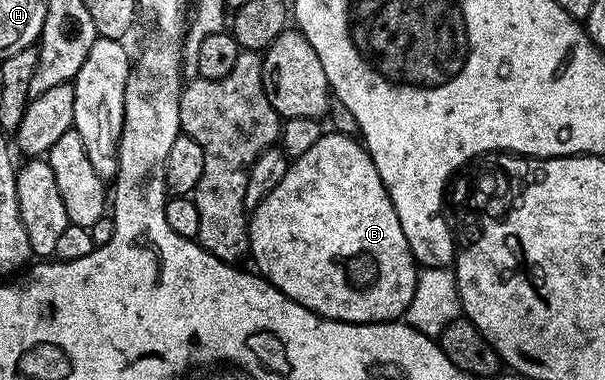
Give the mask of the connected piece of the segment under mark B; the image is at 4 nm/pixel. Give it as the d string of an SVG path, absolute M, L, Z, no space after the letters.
M325 132L302 156L291 159L286 176L251 211L248 219L248 248L251 261L256 261L255 269L274 288L278 288L290 300L302 304L302 308L310 308L323 318L339 322L394 322L403 319L408 313L408 305L414 296L418 263L410 252L410 244L406 244L406 232L402 232L402 224L398 224L398 212L394 212L394 204L382 184L382 176L378 176L378 168L374 168L374 160L355 137L337 132Z

